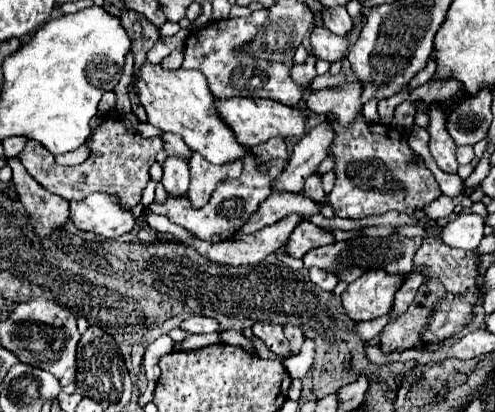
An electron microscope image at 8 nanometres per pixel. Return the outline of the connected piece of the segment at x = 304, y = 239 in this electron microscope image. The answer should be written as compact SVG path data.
M300 222L294 228L290 242L286 244L286 254L292 258L302 258L308 250L314 250L314 248L320 248L320 246L326 246L332 242L334 242L334 238L330 232L314 226L312 222Z

